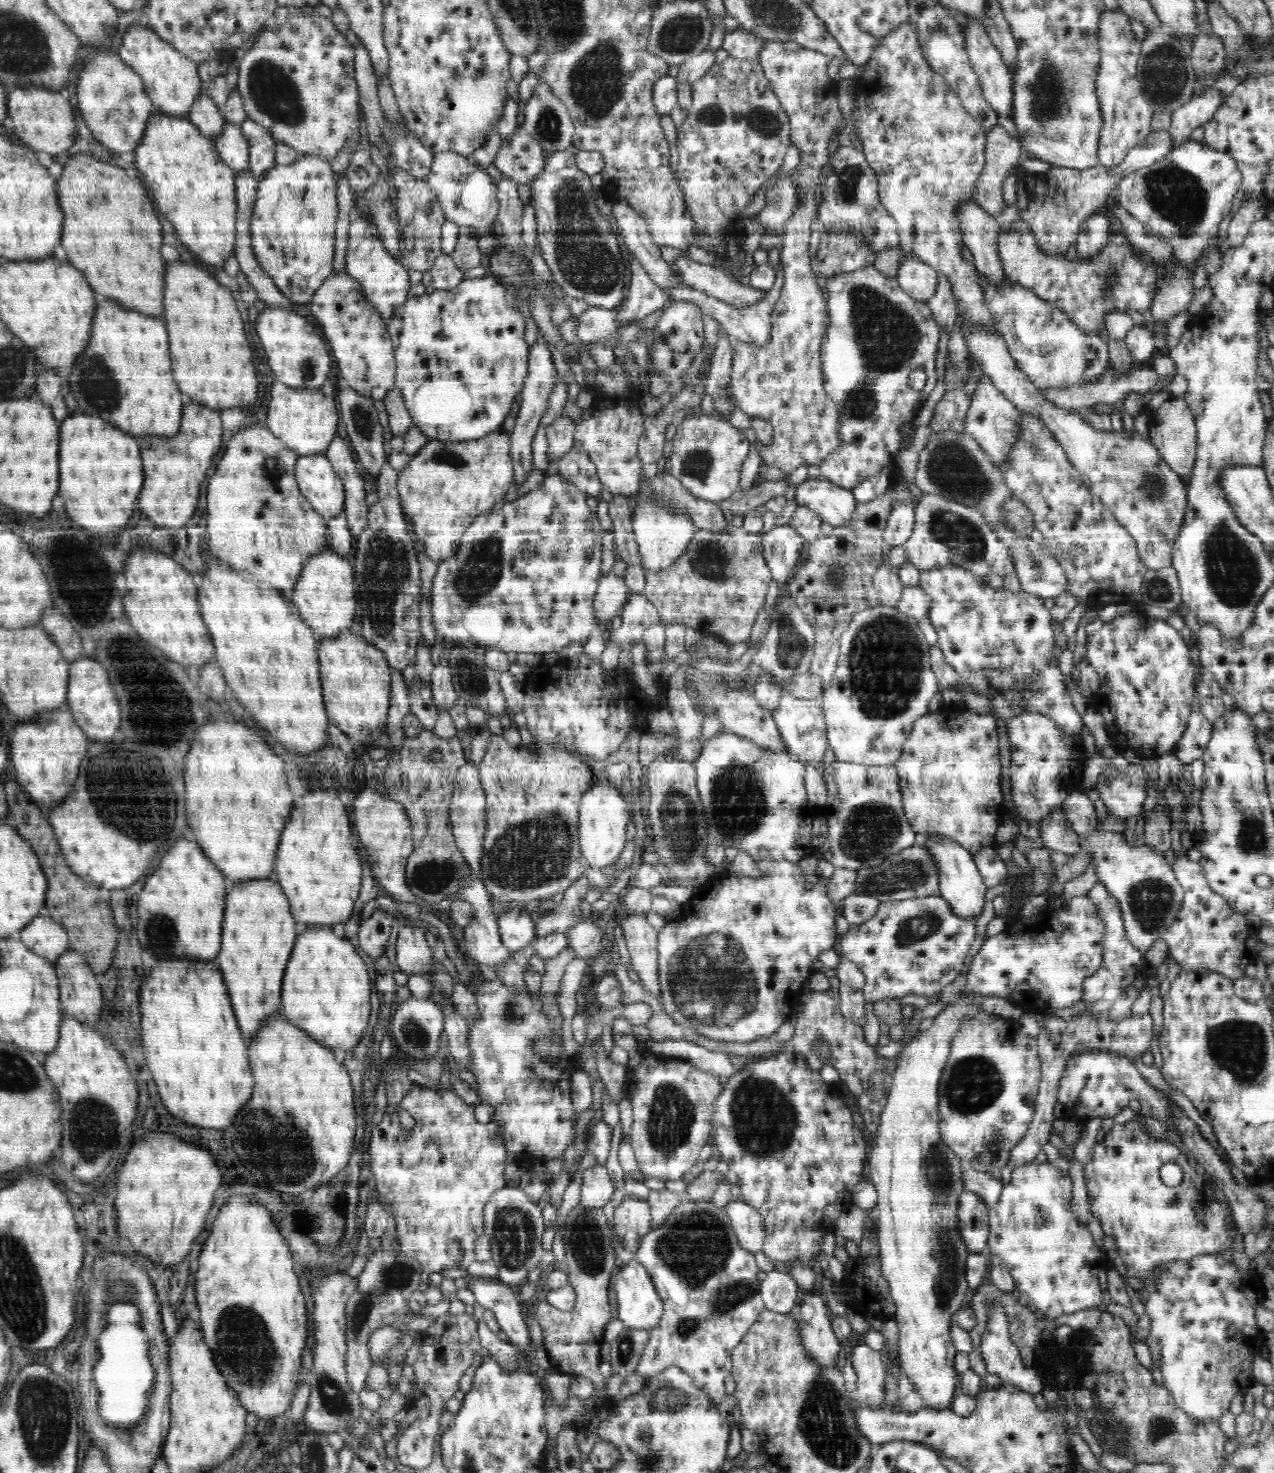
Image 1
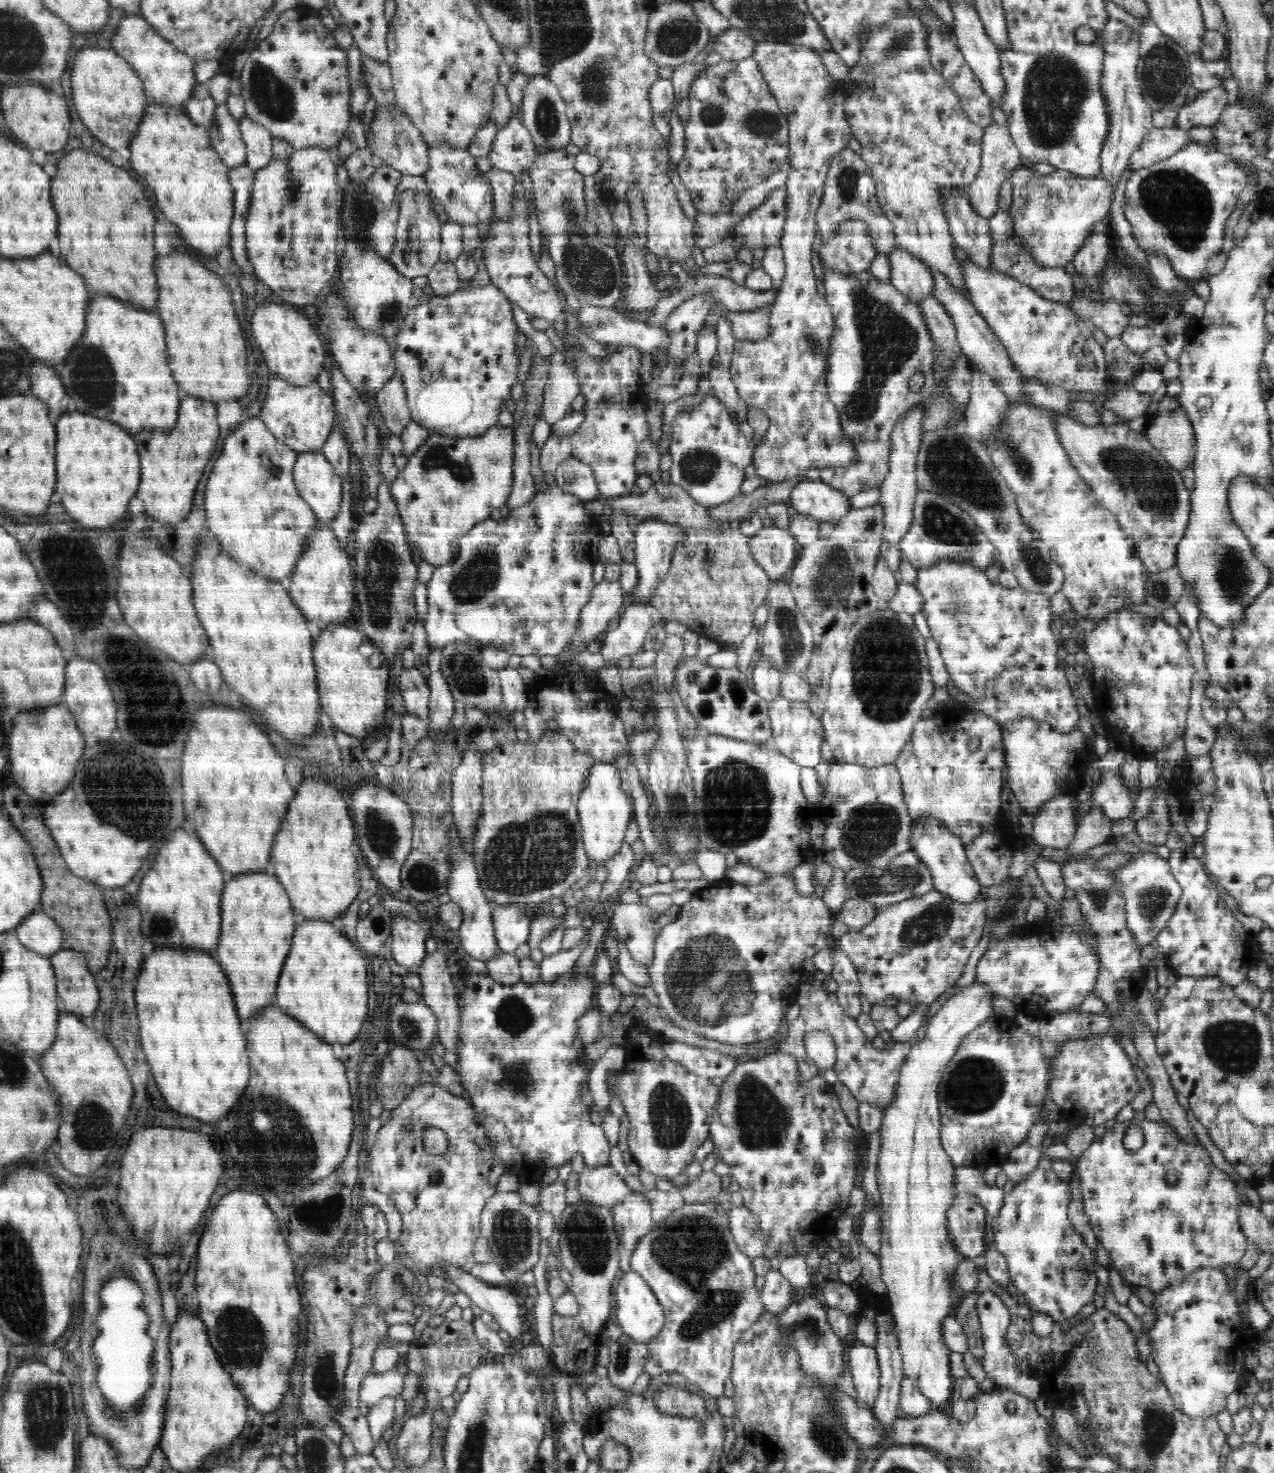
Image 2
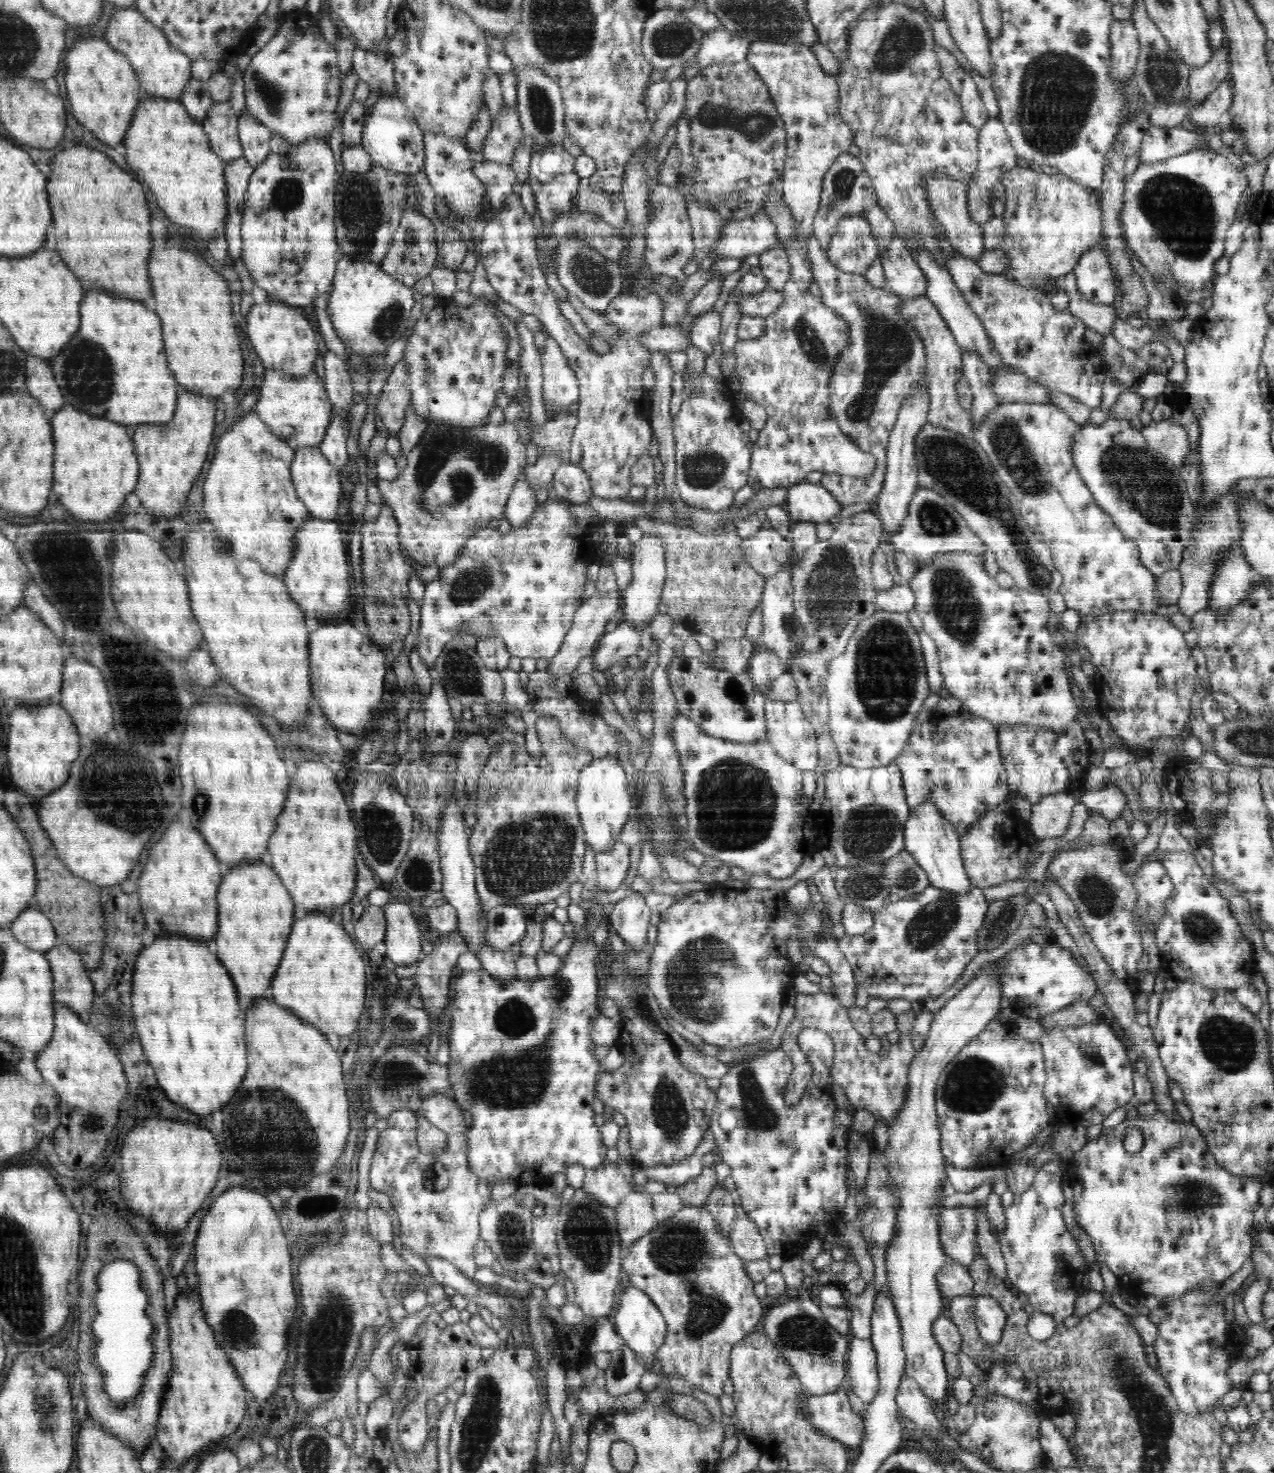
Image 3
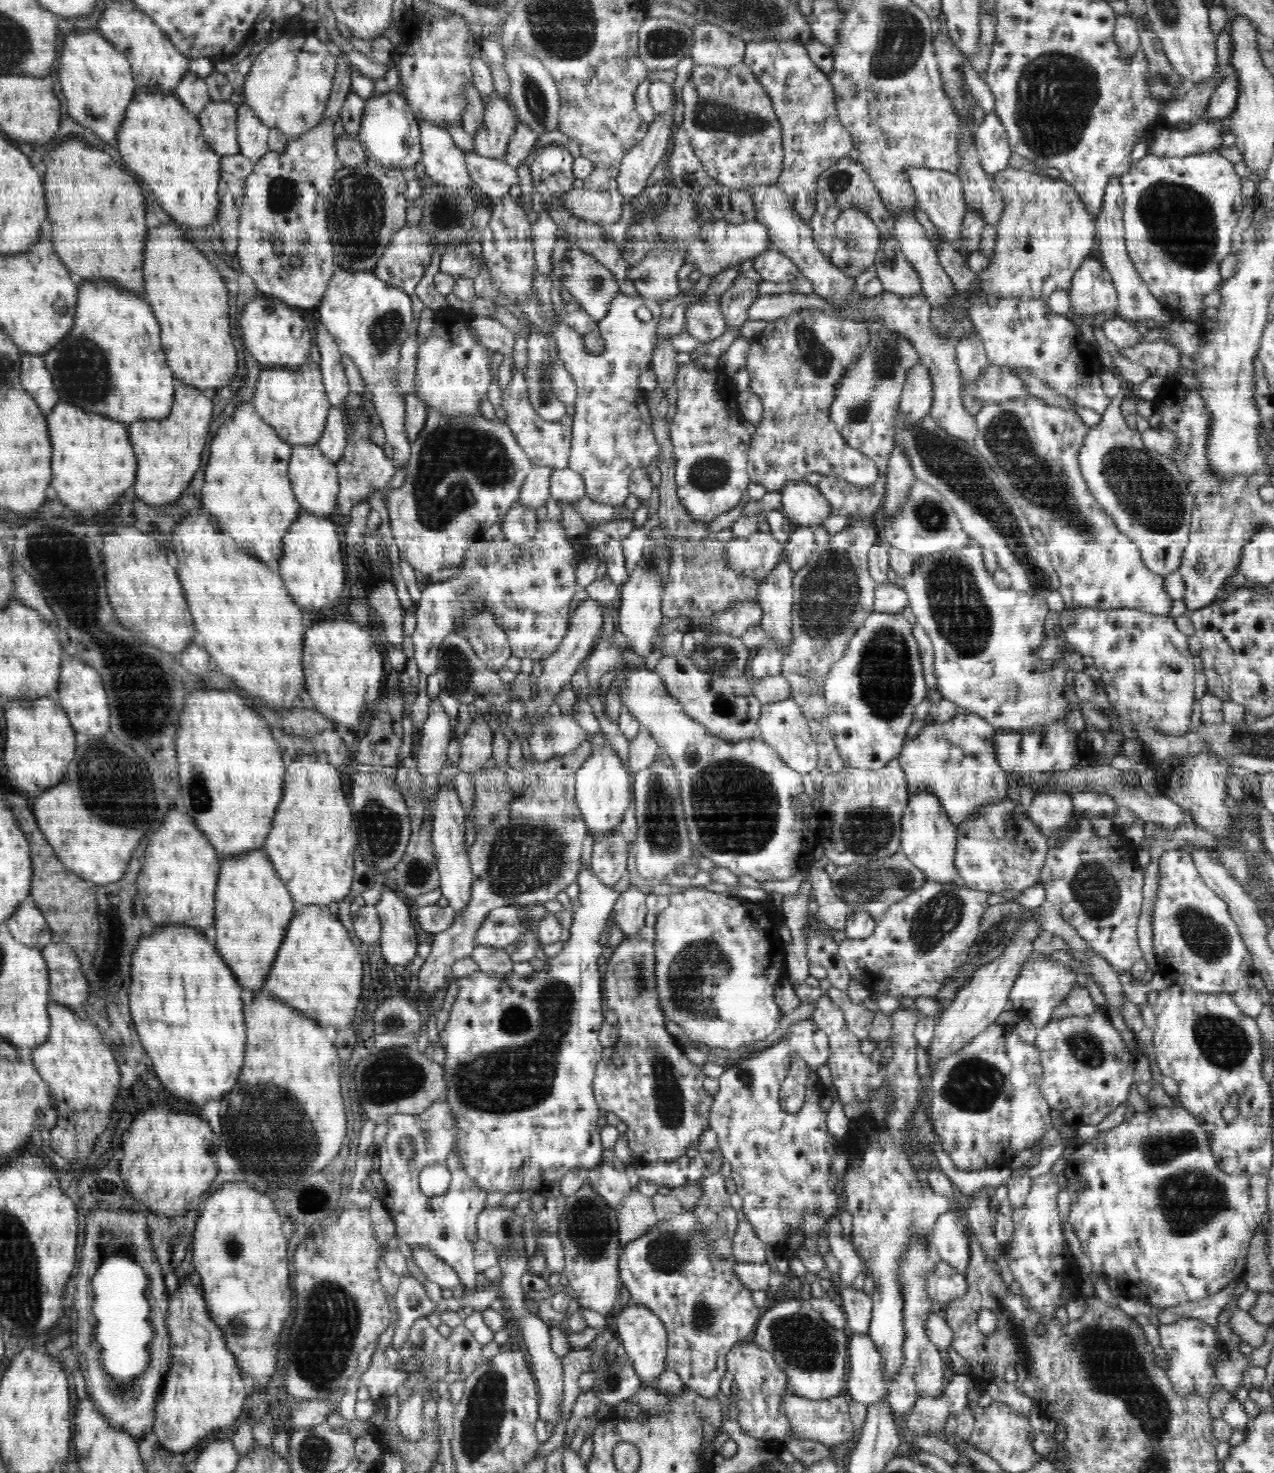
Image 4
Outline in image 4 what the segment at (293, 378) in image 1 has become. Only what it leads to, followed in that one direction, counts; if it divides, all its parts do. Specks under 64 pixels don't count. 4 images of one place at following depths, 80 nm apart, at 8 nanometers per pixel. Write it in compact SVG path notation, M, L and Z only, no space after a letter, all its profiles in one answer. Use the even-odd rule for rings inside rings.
M257 296L246 303L239 318L245 348L260 365L284 369L299 369L308 361L312 334L297 309L284 305L273 297Z

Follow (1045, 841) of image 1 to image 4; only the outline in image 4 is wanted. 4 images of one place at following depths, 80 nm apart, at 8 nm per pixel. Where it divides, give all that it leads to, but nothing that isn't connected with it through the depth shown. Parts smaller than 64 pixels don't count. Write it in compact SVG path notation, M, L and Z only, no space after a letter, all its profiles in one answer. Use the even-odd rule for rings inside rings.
M1038 792L1026 810L1030 820L1047 837L1055 834L1073 818L1073 804L1068 792Z

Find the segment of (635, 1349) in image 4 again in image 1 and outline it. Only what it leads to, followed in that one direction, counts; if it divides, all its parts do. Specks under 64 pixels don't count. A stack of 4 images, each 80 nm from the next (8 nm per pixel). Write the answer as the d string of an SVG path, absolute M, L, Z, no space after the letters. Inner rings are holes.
M634 1257L613 1278L618 1318L628 1328L656 1328L662 1318L663 1302L647 1270Z

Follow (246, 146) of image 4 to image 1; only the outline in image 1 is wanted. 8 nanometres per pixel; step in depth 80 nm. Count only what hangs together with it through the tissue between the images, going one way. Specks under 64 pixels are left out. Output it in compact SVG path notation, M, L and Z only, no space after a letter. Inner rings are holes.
M244 120L241 124L243 135L248 139L249 163L252 174L258 180L263 179L263 174L274 168L276 162L276 143L268 129L252 120Z

